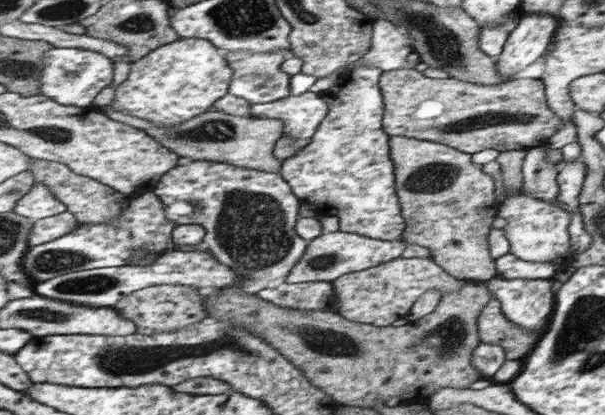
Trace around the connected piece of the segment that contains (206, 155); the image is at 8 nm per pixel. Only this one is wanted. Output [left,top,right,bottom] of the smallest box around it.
[102,105,283,173]

